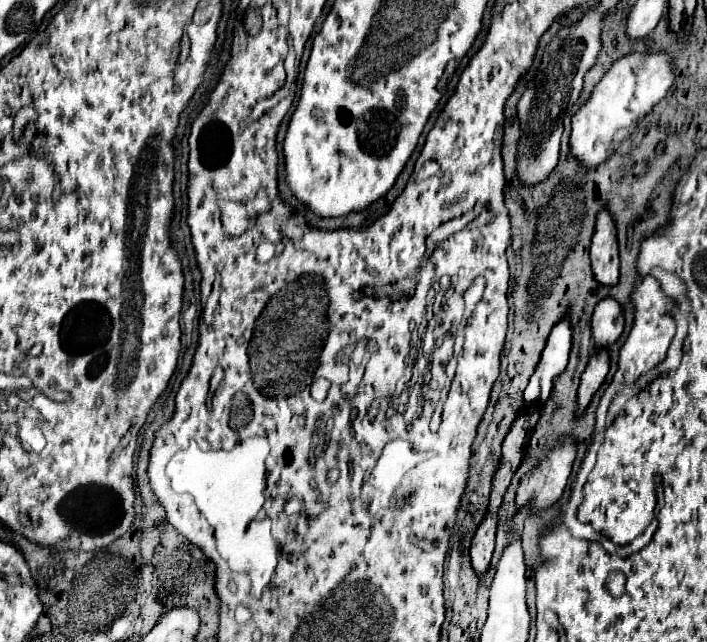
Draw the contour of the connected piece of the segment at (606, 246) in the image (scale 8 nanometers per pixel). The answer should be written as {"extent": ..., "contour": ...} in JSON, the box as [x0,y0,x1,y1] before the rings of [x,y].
{"extent":[592,211,618,285],"contour":[[[600,211],[596,219],[596,231],[592,235],[592,271],[602,285],[618,283],[618,239],[616,239],[616,221],[608,211]]]}

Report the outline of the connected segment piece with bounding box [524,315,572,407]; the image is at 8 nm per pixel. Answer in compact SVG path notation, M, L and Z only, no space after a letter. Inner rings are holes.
M564 315L550 331L548 335L548 341L546 341L546 347L542 351L542 357L540 357L540 363L536 365L536 371L532 373L530 377L530 383L524 391L524 403L526 405L534 405L538 403L540 407L548 401L550 393L552 393L552 385L554 385L554 379L566 369L566 363L568 363L568 355L570 355L570 349L572 349L572 323L570 323L570 317Z

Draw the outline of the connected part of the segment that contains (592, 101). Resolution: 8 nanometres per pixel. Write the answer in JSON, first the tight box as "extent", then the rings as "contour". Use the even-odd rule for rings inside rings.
{"extent":[570,53,674,167],"contour":[[[636,53],[618,59],[592,91],[590,99],[574,113],[570,133],[570,153],[584,167],[604,163],[616,147],[634,133],[636,125],[668,93],[674,83],[674,69],[664,53]]]}

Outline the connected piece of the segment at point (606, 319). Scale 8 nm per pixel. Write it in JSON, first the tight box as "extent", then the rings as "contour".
{"extent":[592,297,624,347],"contour":[[[612,297],[602,299],[592,315],[592,337],[594,347],[610,347],[624,329],[624,311]]]}

